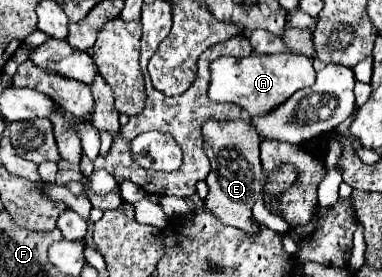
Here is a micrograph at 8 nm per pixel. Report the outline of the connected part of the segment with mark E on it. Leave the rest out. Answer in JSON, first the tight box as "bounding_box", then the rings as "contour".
{"bounding_box":[203,118,263,234],"contour":[[[209,118],[203,122],[203,150],[211,162],[209,196],[203,202],[203,208],[215,212],[215,216],[223,224],[235,226],[247,234],[255,234],[259,228],[263,228],[263,224],[255,222],[251,214],[251,208],[261,198],[263,190],[259,142],[259,134],[251,126],[249,118],[237,118],[227,122]]]}

